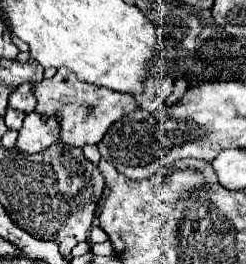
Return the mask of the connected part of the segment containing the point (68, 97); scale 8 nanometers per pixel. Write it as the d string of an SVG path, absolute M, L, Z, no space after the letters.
M59 68L53 78L35 84L35 96L37 96L35 112L43 116L57 116L57 118L61 116L61 142L79 148L83 144L97 144L113 122L139 108L133 96L81 82L67 68Z

